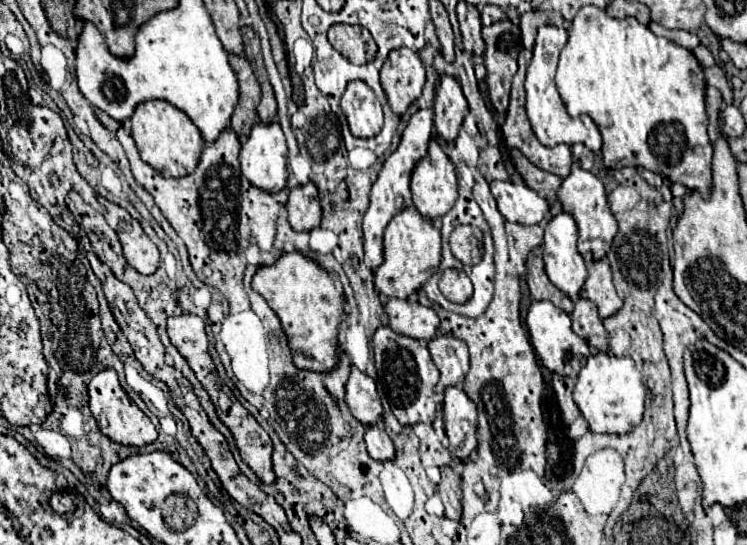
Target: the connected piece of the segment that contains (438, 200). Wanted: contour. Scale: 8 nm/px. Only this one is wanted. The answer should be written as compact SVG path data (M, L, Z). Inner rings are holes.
M435 139L429 143L427 157L413 171L411 193L417 211L427 221L443 217L459 197L455 167Z

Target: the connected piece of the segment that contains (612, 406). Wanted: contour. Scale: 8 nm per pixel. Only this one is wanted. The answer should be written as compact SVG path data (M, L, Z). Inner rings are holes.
M595 353L579 371L575 385L575 403L595 433L629 433L643 417L645 385L639 365L631 357L615 357L611 353Z

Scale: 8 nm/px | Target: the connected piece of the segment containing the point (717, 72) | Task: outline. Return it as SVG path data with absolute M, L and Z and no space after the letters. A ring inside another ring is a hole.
M713 65L713 67L707 67L707 69L705 69L705 81L707 81L707 85L717 87L717 89L721 91L723 99L731 99L729 83L727 83L725 73L723 73L723 69L721 69L719 65Z

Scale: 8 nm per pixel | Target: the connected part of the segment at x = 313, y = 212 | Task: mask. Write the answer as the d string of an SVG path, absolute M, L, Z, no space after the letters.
M309 181L289 191L287 219L295 231L311 231L321 223L321 205L317 197L317 187Z

